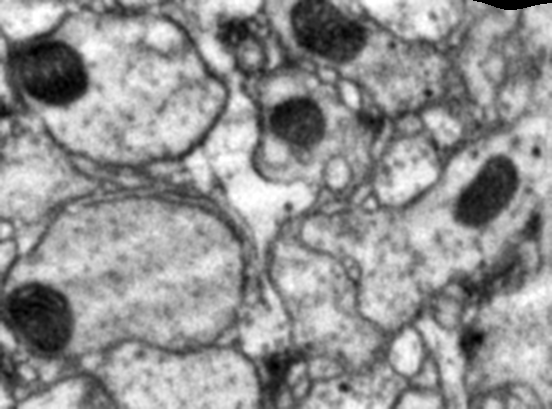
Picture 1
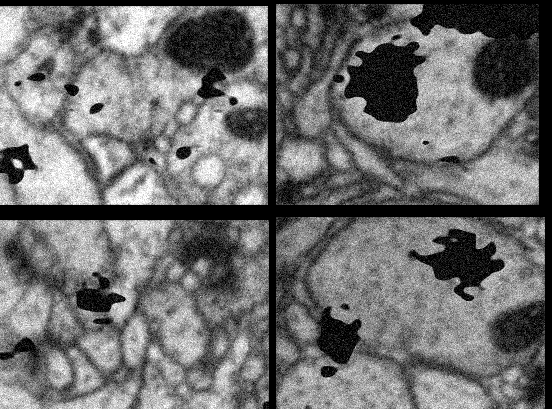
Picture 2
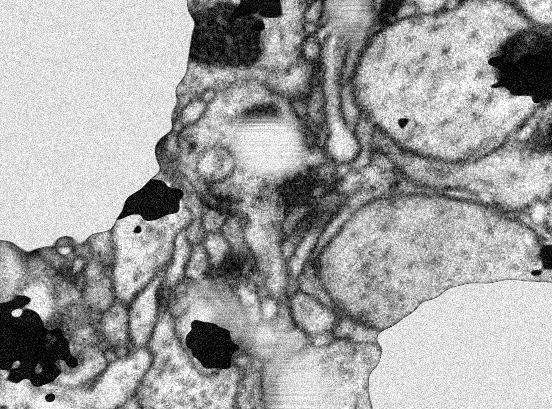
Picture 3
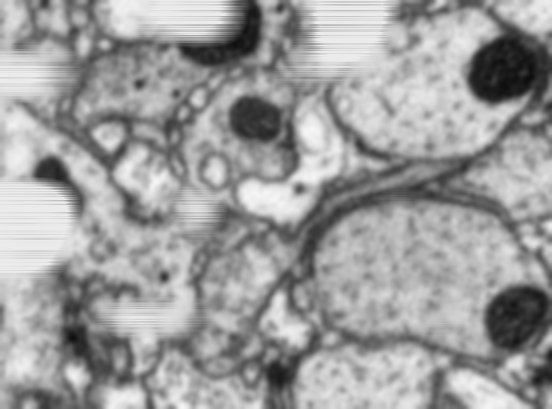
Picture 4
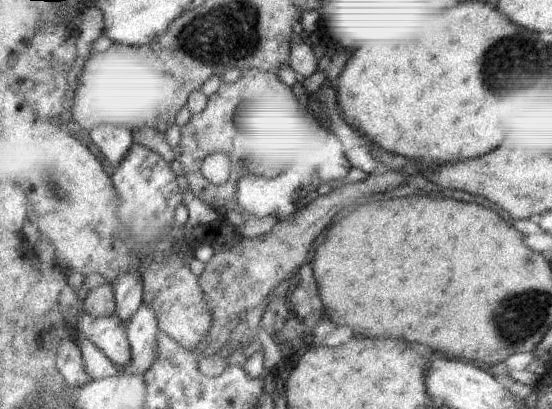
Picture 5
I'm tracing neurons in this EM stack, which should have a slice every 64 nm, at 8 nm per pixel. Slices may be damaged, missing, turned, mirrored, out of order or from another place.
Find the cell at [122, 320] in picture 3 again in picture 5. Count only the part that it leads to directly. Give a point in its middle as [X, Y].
[111, 333]

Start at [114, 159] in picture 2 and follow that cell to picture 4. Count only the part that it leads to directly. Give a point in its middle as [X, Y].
[111, 135]

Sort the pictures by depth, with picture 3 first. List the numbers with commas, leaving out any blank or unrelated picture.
3, 2, 5, 4, 1

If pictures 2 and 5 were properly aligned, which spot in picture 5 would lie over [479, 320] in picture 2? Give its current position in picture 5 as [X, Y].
[486, 308]

